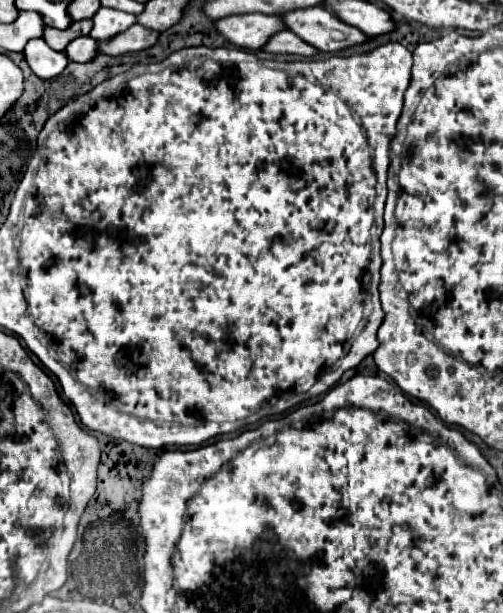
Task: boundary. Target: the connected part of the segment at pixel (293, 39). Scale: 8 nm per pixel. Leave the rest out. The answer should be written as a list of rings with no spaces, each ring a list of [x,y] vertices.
[[[289,30],[273,36],[273,40],[269,40],[269,44],[265,44],[263,50],[271,52],[271,54],[297,54],[297,56],[305,56],[305,58],[319,54],[319,50],[315,46],[305,44],[305,40],[301,40],[297,34],[289,32]]]

